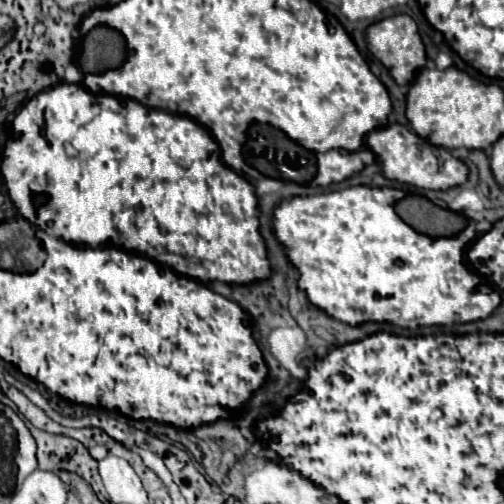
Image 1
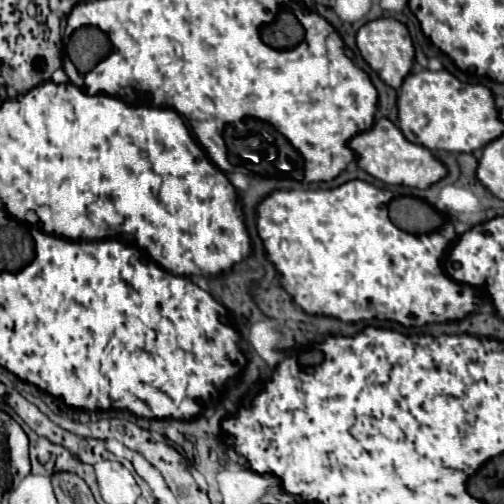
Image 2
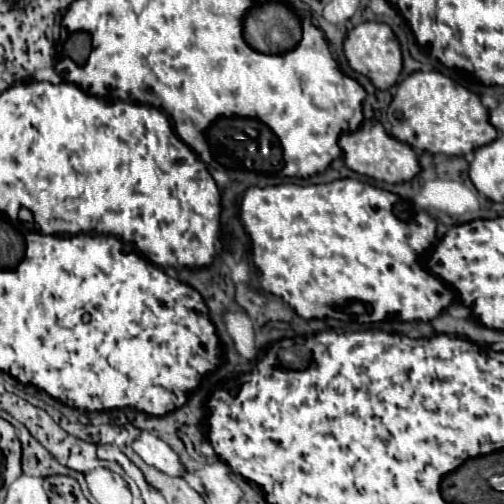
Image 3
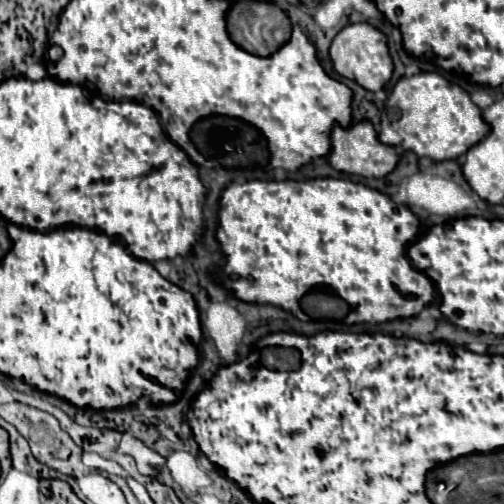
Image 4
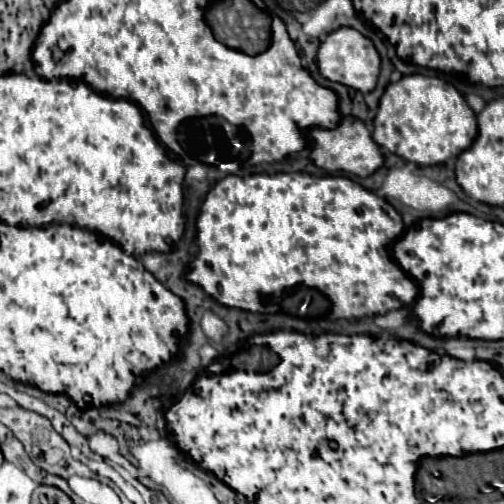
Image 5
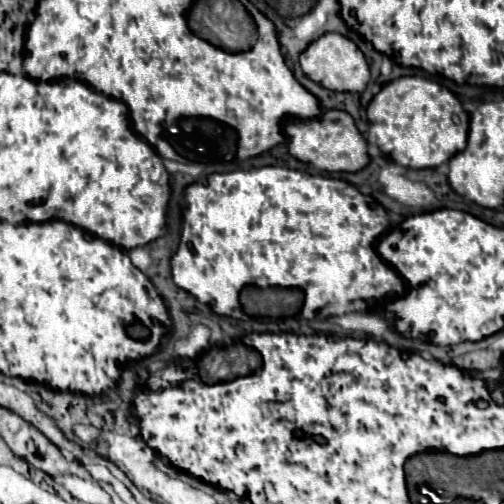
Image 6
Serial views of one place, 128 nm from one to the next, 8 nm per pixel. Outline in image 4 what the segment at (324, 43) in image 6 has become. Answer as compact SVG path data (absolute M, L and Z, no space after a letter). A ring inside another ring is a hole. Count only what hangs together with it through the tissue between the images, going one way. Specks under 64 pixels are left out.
M348 24L346 28L342 28L332 40L330 60L332 60L332 68L340 76L358 82L362 88L370 92L382 90L382 86L390 80L394 70L392 58L386 46L386 36L380 30L372 28L370 24Z

